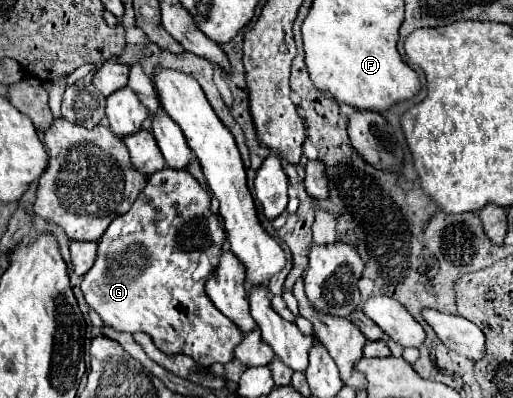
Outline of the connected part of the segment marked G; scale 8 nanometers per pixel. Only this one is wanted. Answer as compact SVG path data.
M164 167L160 171L156 171L154 175L150 175L148 179L148 185L140 191L140 195L136 197L134 205L130 207L128 213L116 217L108 229L104 231L104 235L100 237L98 241L98 255L96 255L96 263L92 265L92 269L84 275L84 281L82 281L82 293L84 293L84 299L88 303L88 307L92 311L96 311L100 315L100 319L104 321L104 325L112 327L114 331L126 331L126 333L146 333L152 337L152 341L156 343L156 347L168 355L176 355L176 353L184 353L188 357L192 357L198 365L202 367L208 367L208 365L216 365L216 363L228 363L234 359L234 347L238 345L238 341L242 341L244 333L240 331L240 327L236 323L232 323L226 315L222 315L214 305L212 301L206 297L204 293L204 281L206 277L210 277L210 273L214 271L214 265L218 263L218 253L222 251L222 245L224 245L224 233L222 233L222 227L220 227L220 219L218 215L212 215L210 213L210 195L200 187L200 183L186 171L186 169L172 169L172 167Z

